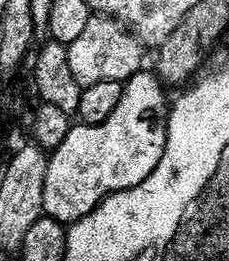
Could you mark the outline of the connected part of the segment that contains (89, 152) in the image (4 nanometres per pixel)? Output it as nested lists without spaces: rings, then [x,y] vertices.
[[[144,72],[126,83],[117,112],[100,126],[75,124],[65,142],[54,147],[48,164],[42,213],[64,224],[89,216],[111,194],[145,181],[167,151],[169,98],[160,79]]]

